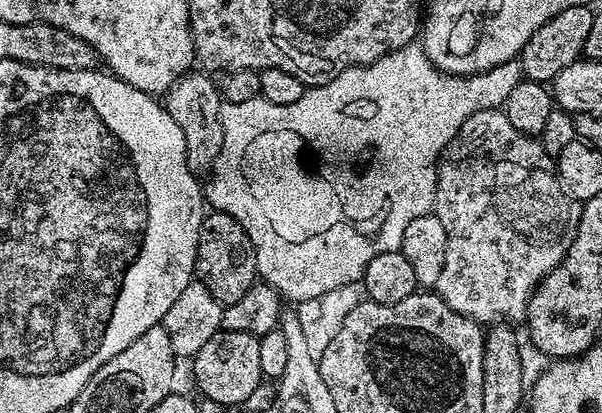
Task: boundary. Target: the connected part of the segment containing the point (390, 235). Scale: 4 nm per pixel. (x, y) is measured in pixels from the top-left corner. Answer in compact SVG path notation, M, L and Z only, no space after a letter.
M420 44L404 45L402 49L383 55L370 65L356 65L343 71L335 79L325 85L315 85L306 88L303 99L290 105L276 105L262 97L247 99L247 103L231 103L225 101L221 107L221 122L223 123L223 147L213 164L211 176L203 189L203 197L216 212L231 215L247 231L255 251L259 254L259 277L266 285L272 285L286 302L305 301L295 309L299 323L303 326L303 336L307 339L307 347L311 347L311 355L321 358L327 351L327 343L335 339L335 331L343 327L343 319L359 307L363 299L363 289L358 282L367 271L367 263L375 259L375 255L396 253L403 243L403 231L415 219L433 213L433 200L437 190L437 162L441 153L455 139L459 127L471 119L481 109L501 109L507 95L523 80L520 60L514 59L491 67L485 73L473 73L469 77L456 77L453 73L442 73L434 67L431 59L425 54Z

